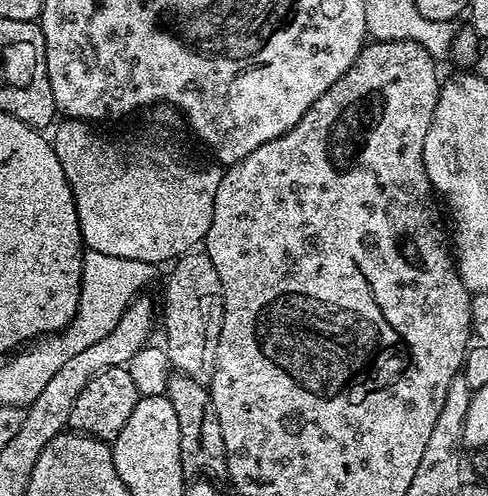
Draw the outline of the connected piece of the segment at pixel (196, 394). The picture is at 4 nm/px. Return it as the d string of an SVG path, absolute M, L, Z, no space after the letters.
M174 373L167 381L165 395L174 406L174 413L177 414L180 435L179 449L185 474L223 474L227 466L225 442L222 438L221 422L218 421L218 415L214 412L212 405L211 392L193 378Z

